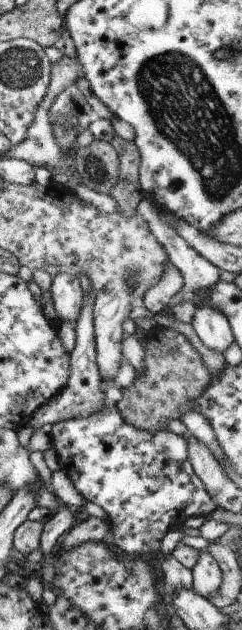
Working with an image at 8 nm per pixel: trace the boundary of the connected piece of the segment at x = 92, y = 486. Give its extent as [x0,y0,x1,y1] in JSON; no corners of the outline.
[47,407,217,554]

